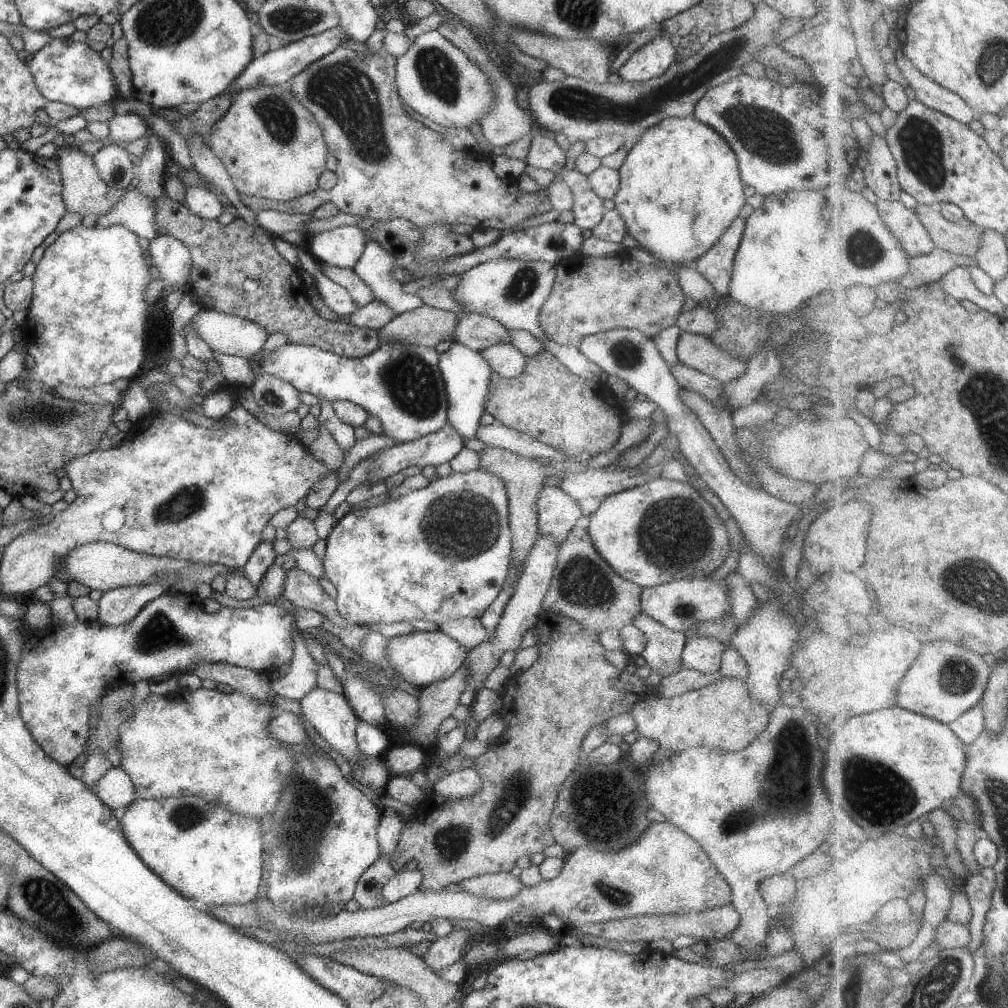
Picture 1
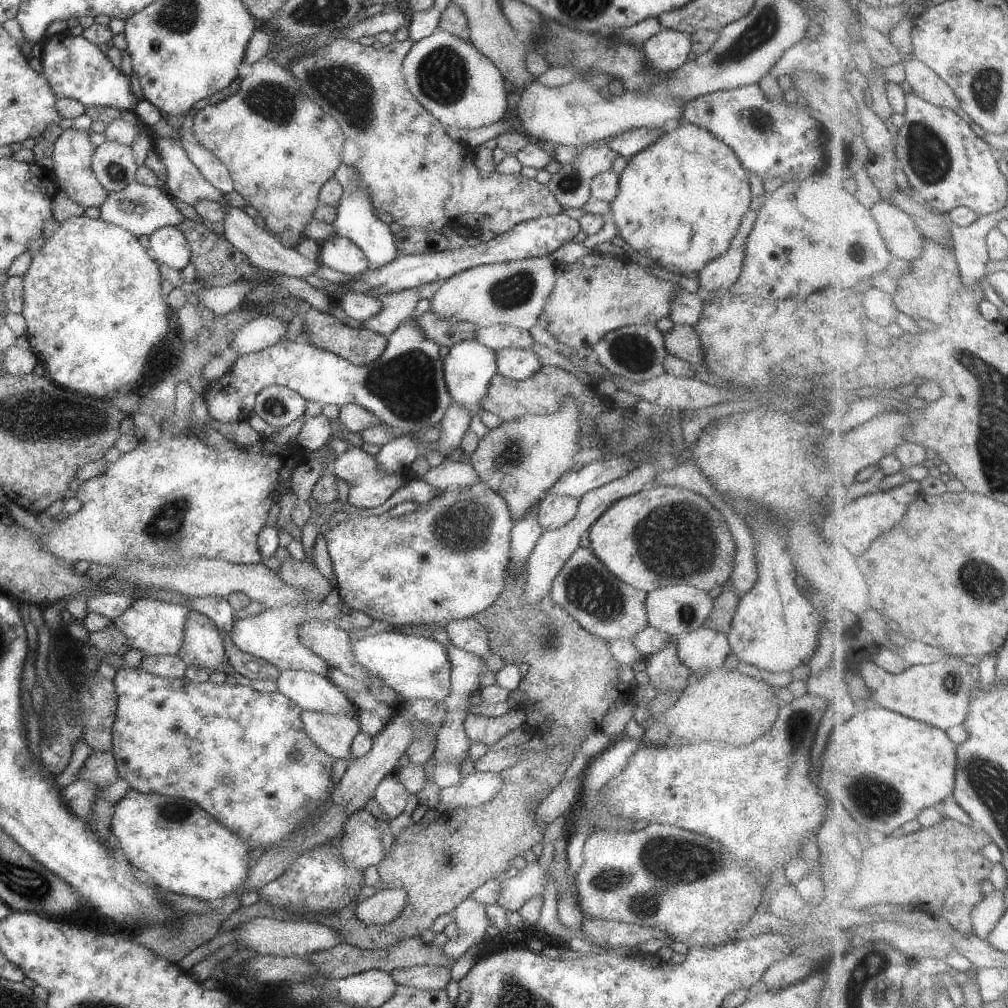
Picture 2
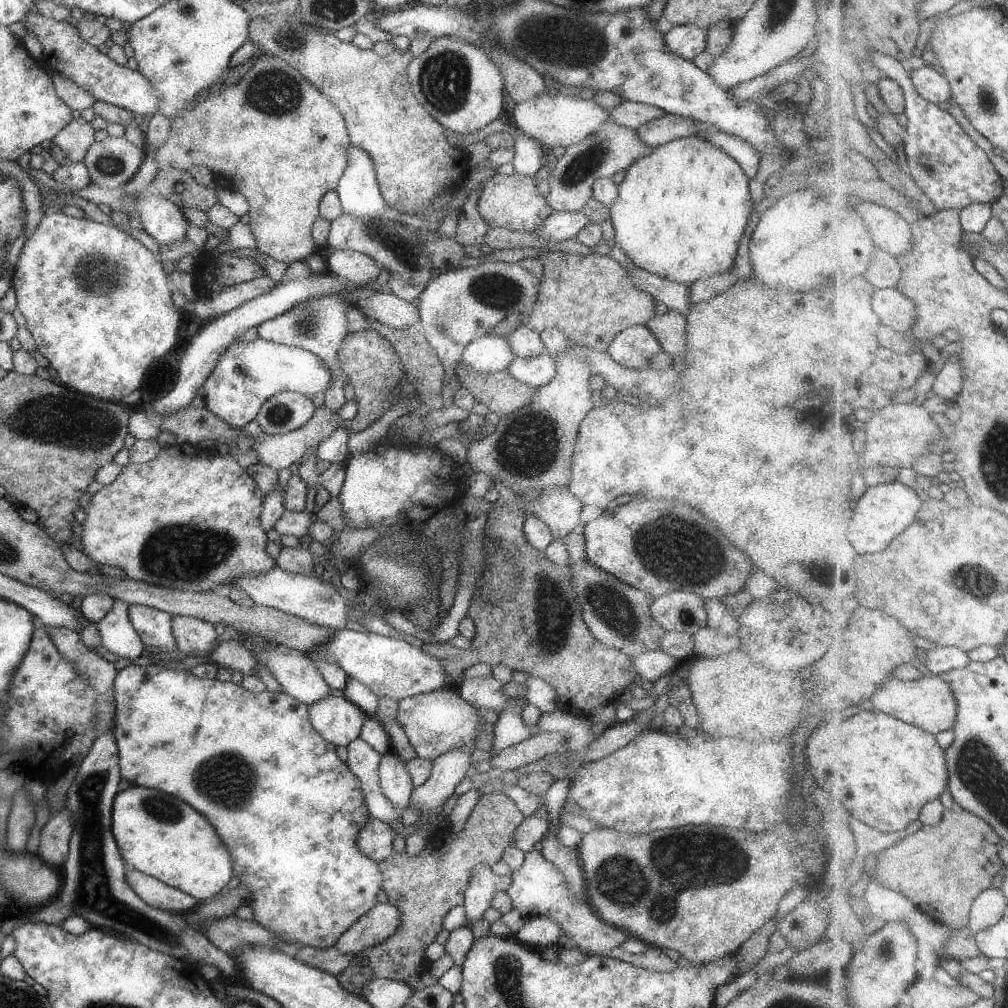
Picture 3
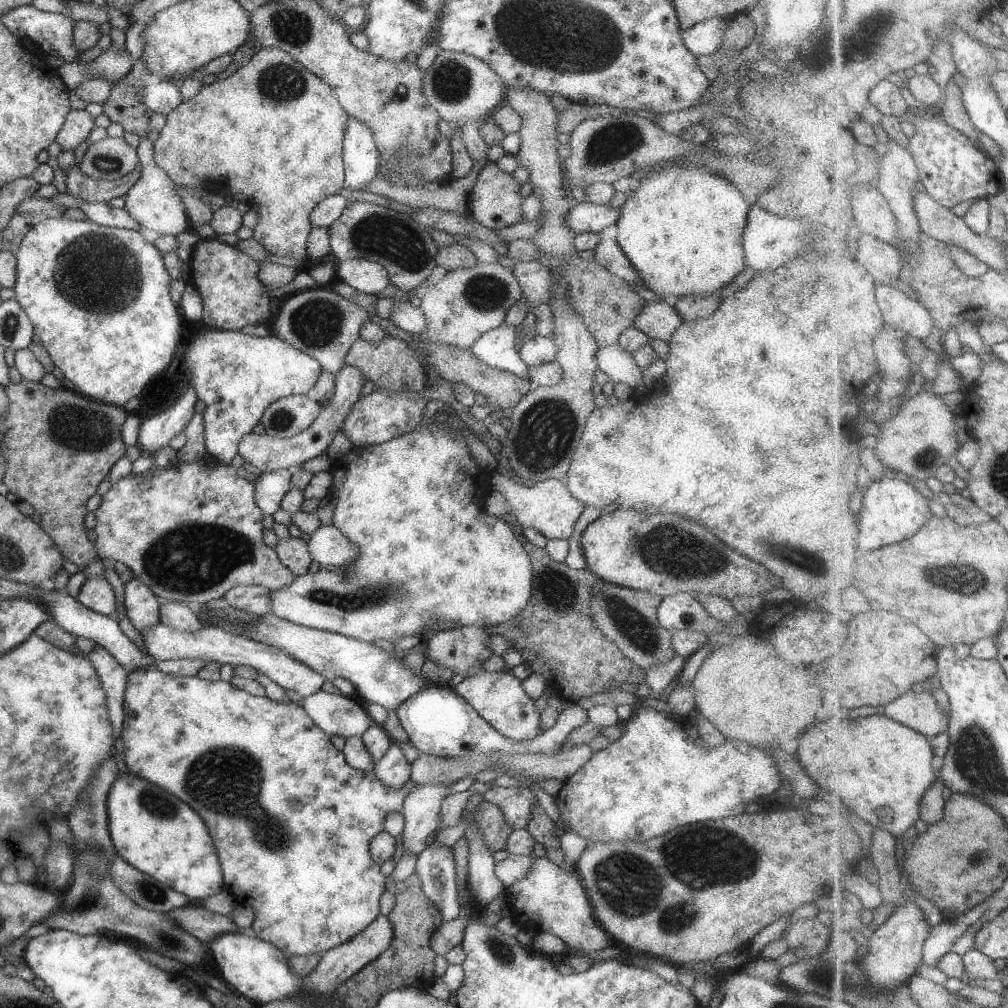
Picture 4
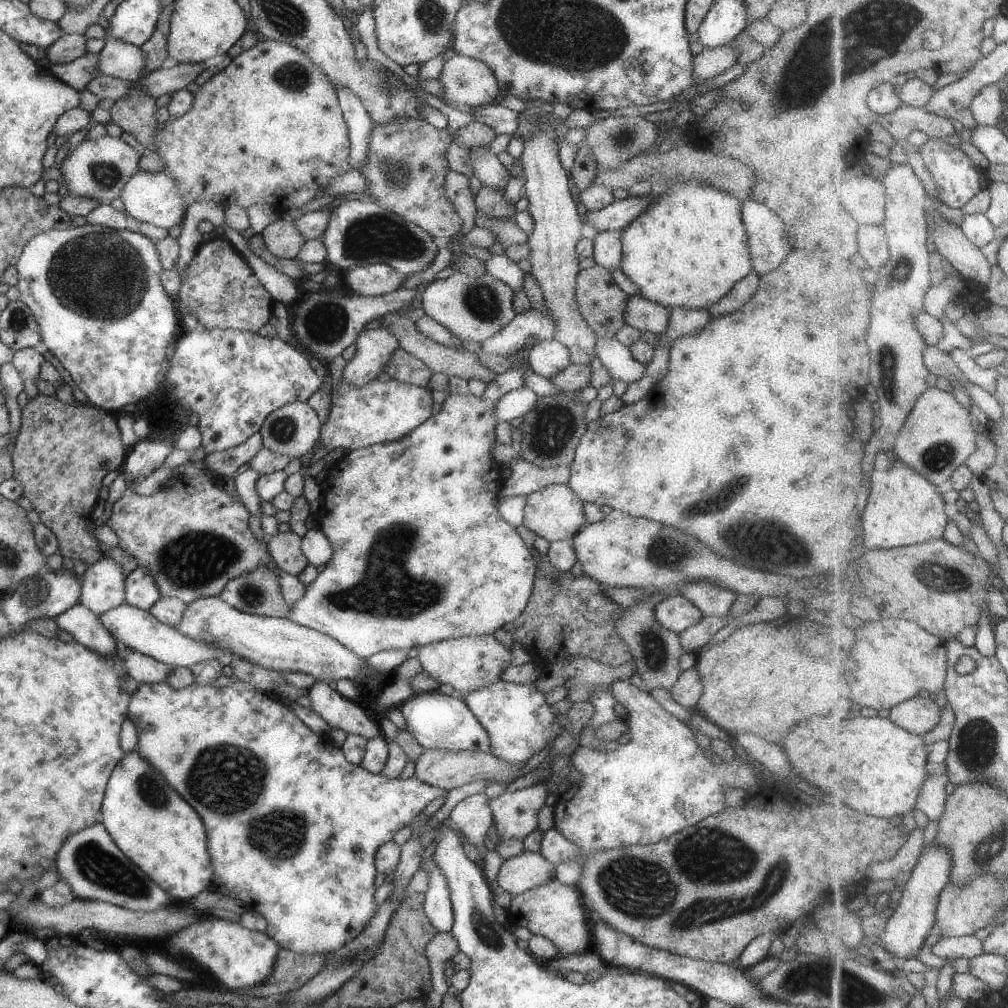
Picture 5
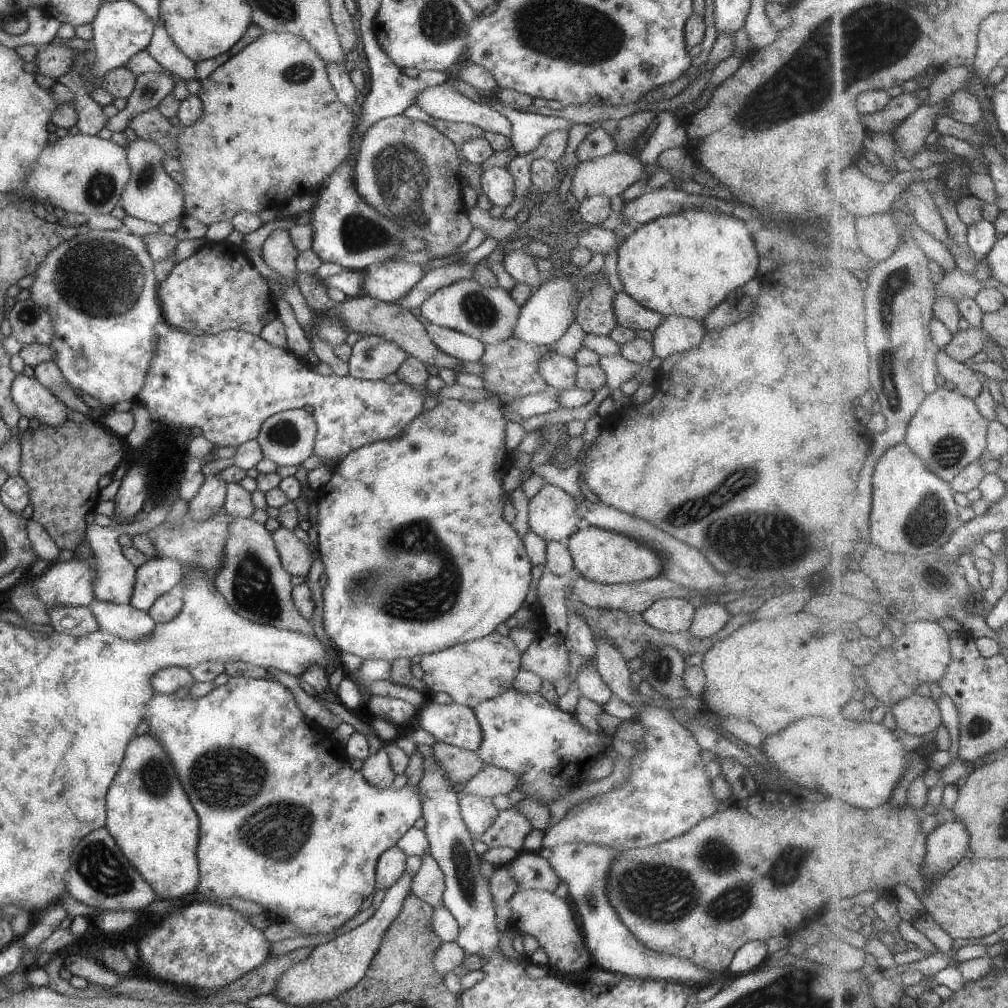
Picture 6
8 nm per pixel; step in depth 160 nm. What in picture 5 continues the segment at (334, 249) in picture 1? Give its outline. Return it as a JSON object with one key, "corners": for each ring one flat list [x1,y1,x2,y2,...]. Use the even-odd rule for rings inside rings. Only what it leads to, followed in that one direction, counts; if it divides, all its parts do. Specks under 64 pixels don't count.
{"corners":[[383,263,368,264,365,266,358,266,340,273,343,280,343,285,349,286,351,290,357,295,364,297,381,296,402,286,405,277,401,276,396,270]]}

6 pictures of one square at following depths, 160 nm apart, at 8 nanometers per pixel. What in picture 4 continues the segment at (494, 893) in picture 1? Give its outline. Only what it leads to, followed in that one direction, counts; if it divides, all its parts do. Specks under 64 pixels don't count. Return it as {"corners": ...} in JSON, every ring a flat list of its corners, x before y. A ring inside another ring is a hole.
{"corners":[[545,856,533,858,526,875,505,888,504,894,510,916,520,929,556,936,575,954,585,955,613,944,611,936,594,918,587,893,576,872,562,869]]}

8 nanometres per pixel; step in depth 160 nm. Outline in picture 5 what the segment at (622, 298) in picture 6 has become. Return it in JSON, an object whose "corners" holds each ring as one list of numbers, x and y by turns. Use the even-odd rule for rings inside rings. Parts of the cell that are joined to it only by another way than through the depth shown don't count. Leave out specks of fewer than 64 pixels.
{"corners":[[641,295,629,296,626,300,623,320,625,325,636,328,640,333,653,332,662,335,667,328,670,309,648,301]]}

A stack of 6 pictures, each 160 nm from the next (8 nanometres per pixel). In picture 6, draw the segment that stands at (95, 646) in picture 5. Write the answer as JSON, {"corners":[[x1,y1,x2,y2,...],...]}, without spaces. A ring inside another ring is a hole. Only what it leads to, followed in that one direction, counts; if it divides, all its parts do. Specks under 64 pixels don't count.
{"corners":[[89,606,49,608,48,622,54,632,64,633,73,638,83,637,99,630]]}

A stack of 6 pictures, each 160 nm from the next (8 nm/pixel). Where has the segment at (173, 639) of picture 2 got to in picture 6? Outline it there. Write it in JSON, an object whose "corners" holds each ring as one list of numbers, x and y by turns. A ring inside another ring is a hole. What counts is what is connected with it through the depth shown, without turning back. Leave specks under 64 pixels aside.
{"corners":[[150,558,135,570,135,585,129,605,147,611,159,596,168,591,181,578,181,562,171,559]]}

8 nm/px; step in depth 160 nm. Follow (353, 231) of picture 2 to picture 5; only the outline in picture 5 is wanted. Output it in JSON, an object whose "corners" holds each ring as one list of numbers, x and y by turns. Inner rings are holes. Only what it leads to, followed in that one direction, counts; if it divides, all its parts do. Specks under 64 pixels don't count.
{"corners":[[335,87,343,120,347,123,349,137,348,163,351,169,364,164,368,151,369,133,373,121,362,102,347,87]]}

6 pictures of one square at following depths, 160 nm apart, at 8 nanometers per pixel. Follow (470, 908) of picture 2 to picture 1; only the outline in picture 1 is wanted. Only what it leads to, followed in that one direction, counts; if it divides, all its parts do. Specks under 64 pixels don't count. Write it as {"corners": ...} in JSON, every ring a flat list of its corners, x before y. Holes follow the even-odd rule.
{"corners":[[453,928,444,937,437,937,433,940,425,953,423,962,435,972,439,967,453,964,462,956,461,950,464,949,467,941,475,939,467,929]]}

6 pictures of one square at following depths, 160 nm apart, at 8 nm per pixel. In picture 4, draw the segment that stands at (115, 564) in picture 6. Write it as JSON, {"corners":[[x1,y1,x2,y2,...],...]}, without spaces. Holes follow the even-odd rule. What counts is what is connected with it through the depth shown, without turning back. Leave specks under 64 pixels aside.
{"corners":[[87,576,75,600,86,609,108,617,116,612,113,589,103,577]]}

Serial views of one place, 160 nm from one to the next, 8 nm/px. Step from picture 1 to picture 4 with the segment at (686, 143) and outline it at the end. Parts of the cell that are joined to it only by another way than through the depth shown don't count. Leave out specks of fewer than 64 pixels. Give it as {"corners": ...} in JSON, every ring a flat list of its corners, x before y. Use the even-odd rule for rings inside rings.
{"corners":[[692,164,670,165,651,171,639,180,637,189,619,207,616,243,633,265,642,284,665,300,721,290,744,267,742,232,750,206,727,179,709,174]]}

